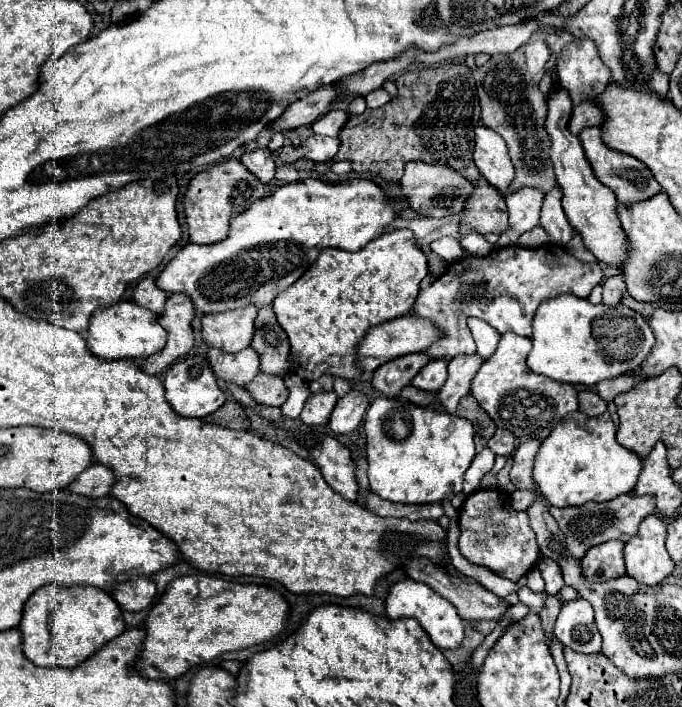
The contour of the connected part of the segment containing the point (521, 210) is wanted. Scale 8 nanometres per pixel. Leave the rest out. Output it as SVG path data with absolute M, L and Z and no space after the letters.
M523 187L517 193L507 195L507 209L509 209L509 227L501 233L497 247L515 245L517 237L533 227L539 225L539 213L543 205L543 193L531 187Z

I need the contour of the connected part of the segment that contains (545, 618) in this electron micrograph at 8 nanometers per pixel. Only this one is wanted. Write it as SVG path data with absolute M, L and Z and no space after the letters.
M549 595L547 601L545 601L543 611L539 613L539 617L541 617L541 625L543 625L543 631L545 631L545 635L547 635L547 645L549 649L551 647L551 637L554 631L555 622L560 611L560 608L556 606L555 597Z

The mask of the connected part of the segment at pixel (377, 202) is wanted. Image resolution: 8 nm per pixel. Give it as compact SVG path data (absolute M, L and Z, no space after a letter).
M305 179L285 183L269 197L255 201L247 211L231 217L227 239L213 245L185 245L161 271L157 285L165 293L185 293L203 315L247 305L265 307L293 285L325 247L359 251L399 213L401 201L387 199L373 181L325 183Z

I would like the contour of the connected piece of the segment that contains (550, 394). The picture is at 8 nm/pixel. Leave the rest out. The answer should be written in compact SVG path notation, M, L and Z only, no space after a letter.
M515 333L501 335L495 355L483 361L477 375L471 379L471 395L499 429L507 429L519 439L543 441L567 413L579 409L577 391L571 383L559 383L529 371L525 363L529 351L531 339Z

